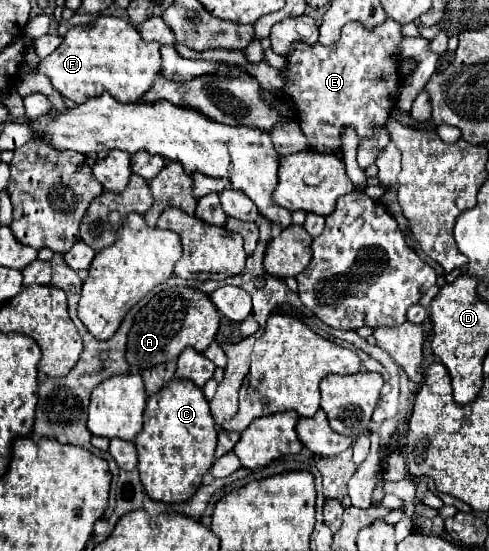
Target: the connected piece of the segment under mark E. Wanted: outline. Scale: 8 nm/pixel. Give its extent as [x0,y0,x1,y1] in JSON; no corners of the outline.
[281,18,403,154]

